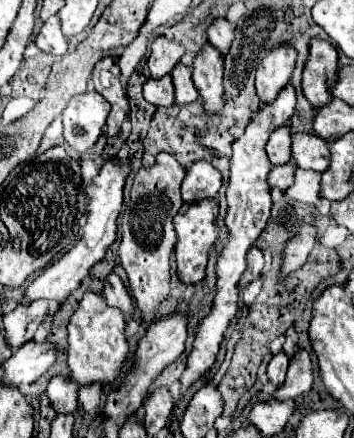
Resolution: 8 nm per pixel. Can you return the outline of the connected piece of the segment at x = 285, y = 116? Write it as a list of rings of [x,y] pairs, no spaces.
[[[288,83],[278,97],[262,105],[258,111],[254,111],[250,123],[246,125],[246,131],[240,139],[234,141],[232,145],[232,159],[230,159],[230,185],[226,189],[226,199],[228,199],[228,213],[226,213],[226,225],[230,231],[228,243],[222,251],[222,257],[218,259],[218,293],[214,299],[212,313],[200,321],[198,335],[194,341],[194,351],[188,355],[186,371],[182,375],[182,393],[208,369],[214,365],[220,341],[224,339],[224,331],[230,323],[230,319],[238,313],[238,281],[246,269],[246,253],[254,245],[254,241],[260,237],[262,229],[266,227],[266,221],[270,217],[272,209],[272,199],[270,199],[270,185],[268,185],[268,173],[272,169],[272,163],[266,157],[266,141],[274,129],[280,125],[288,125],[290,117],[296,107],[296,93],[292,83]]]

